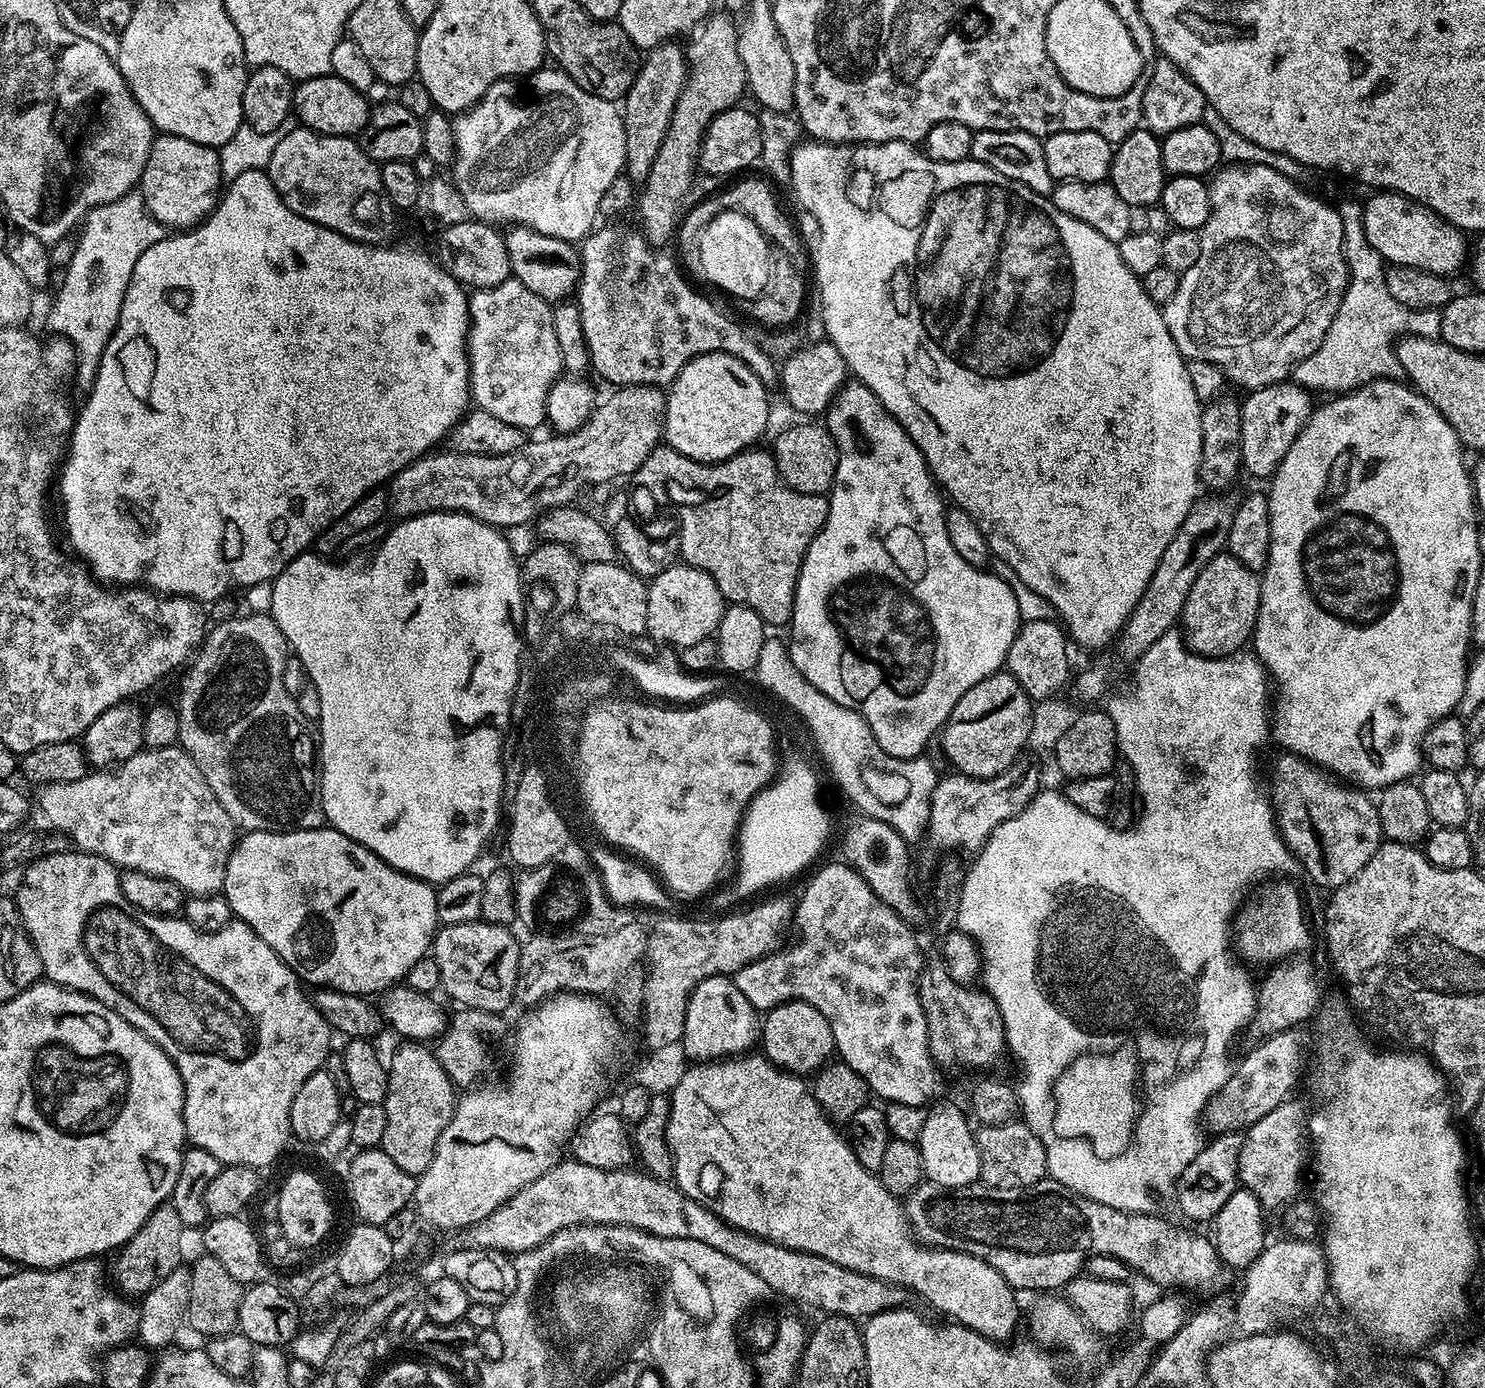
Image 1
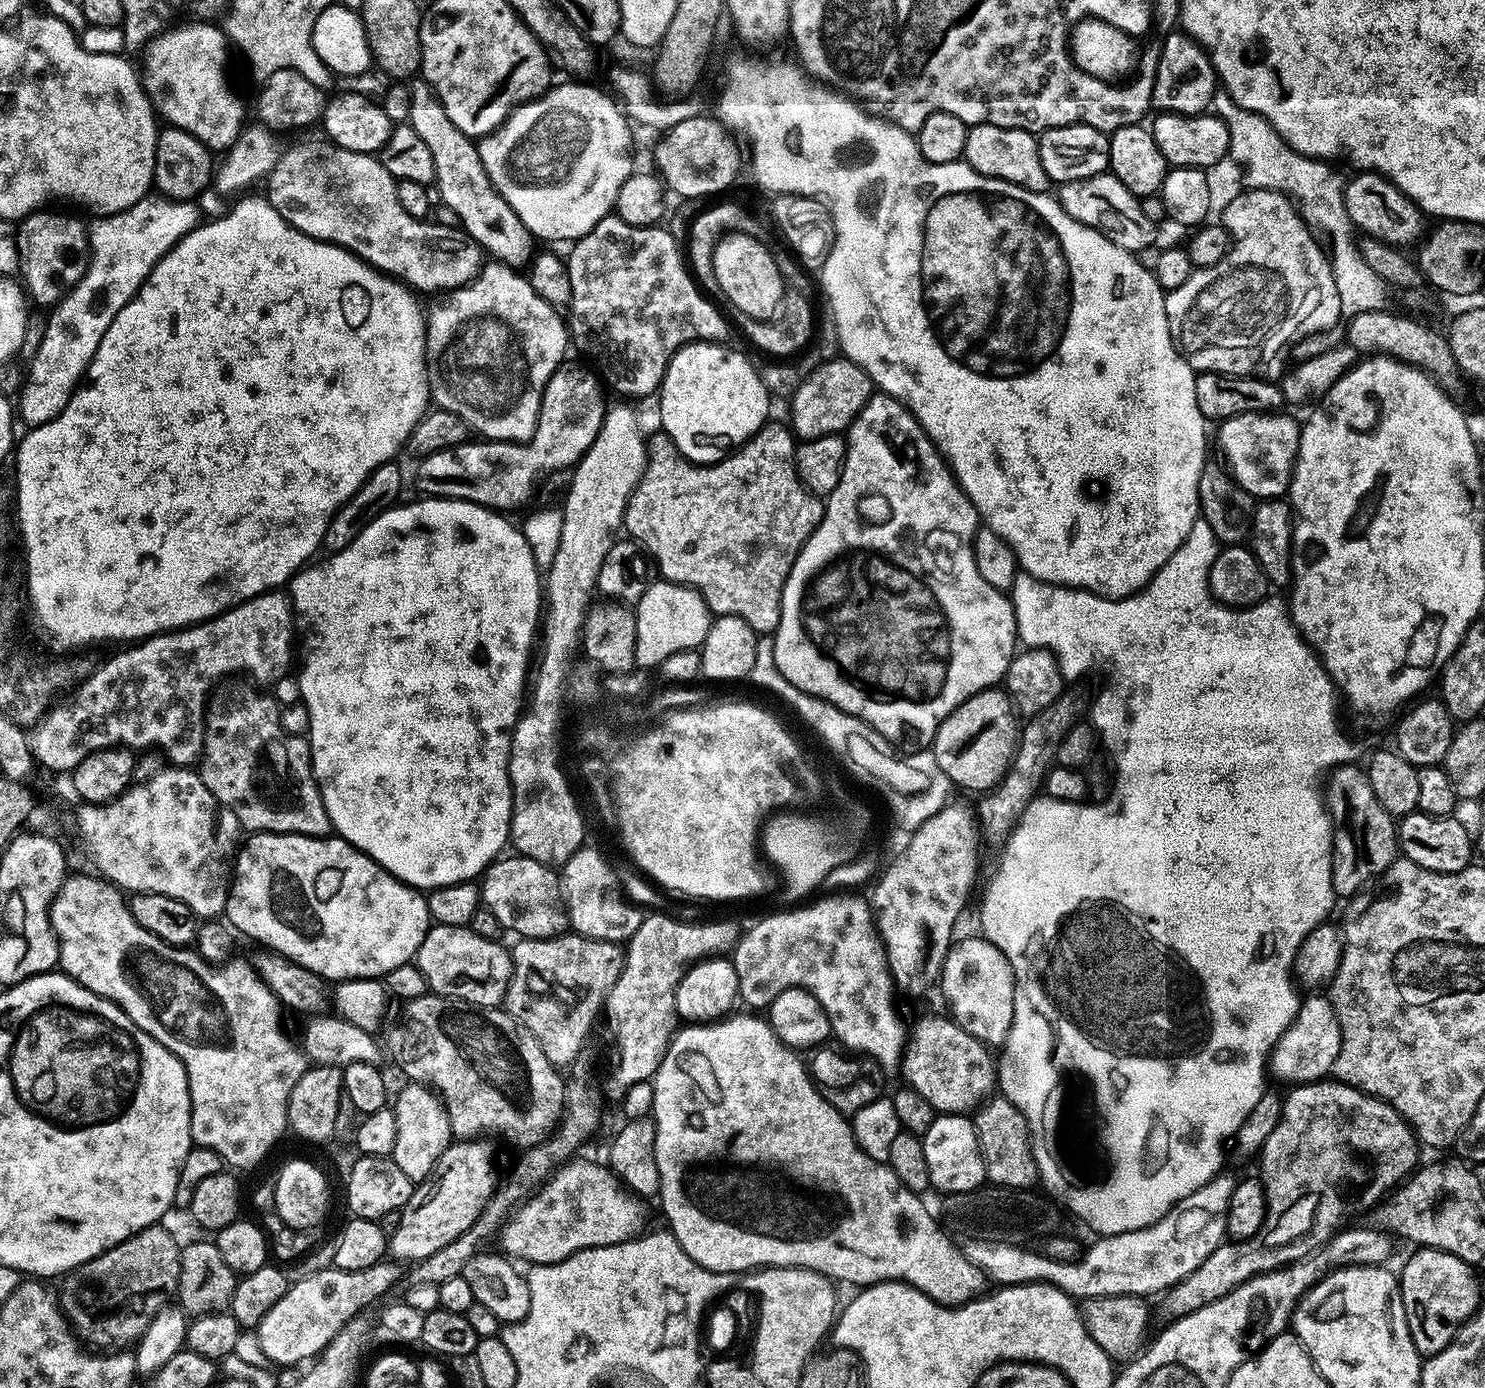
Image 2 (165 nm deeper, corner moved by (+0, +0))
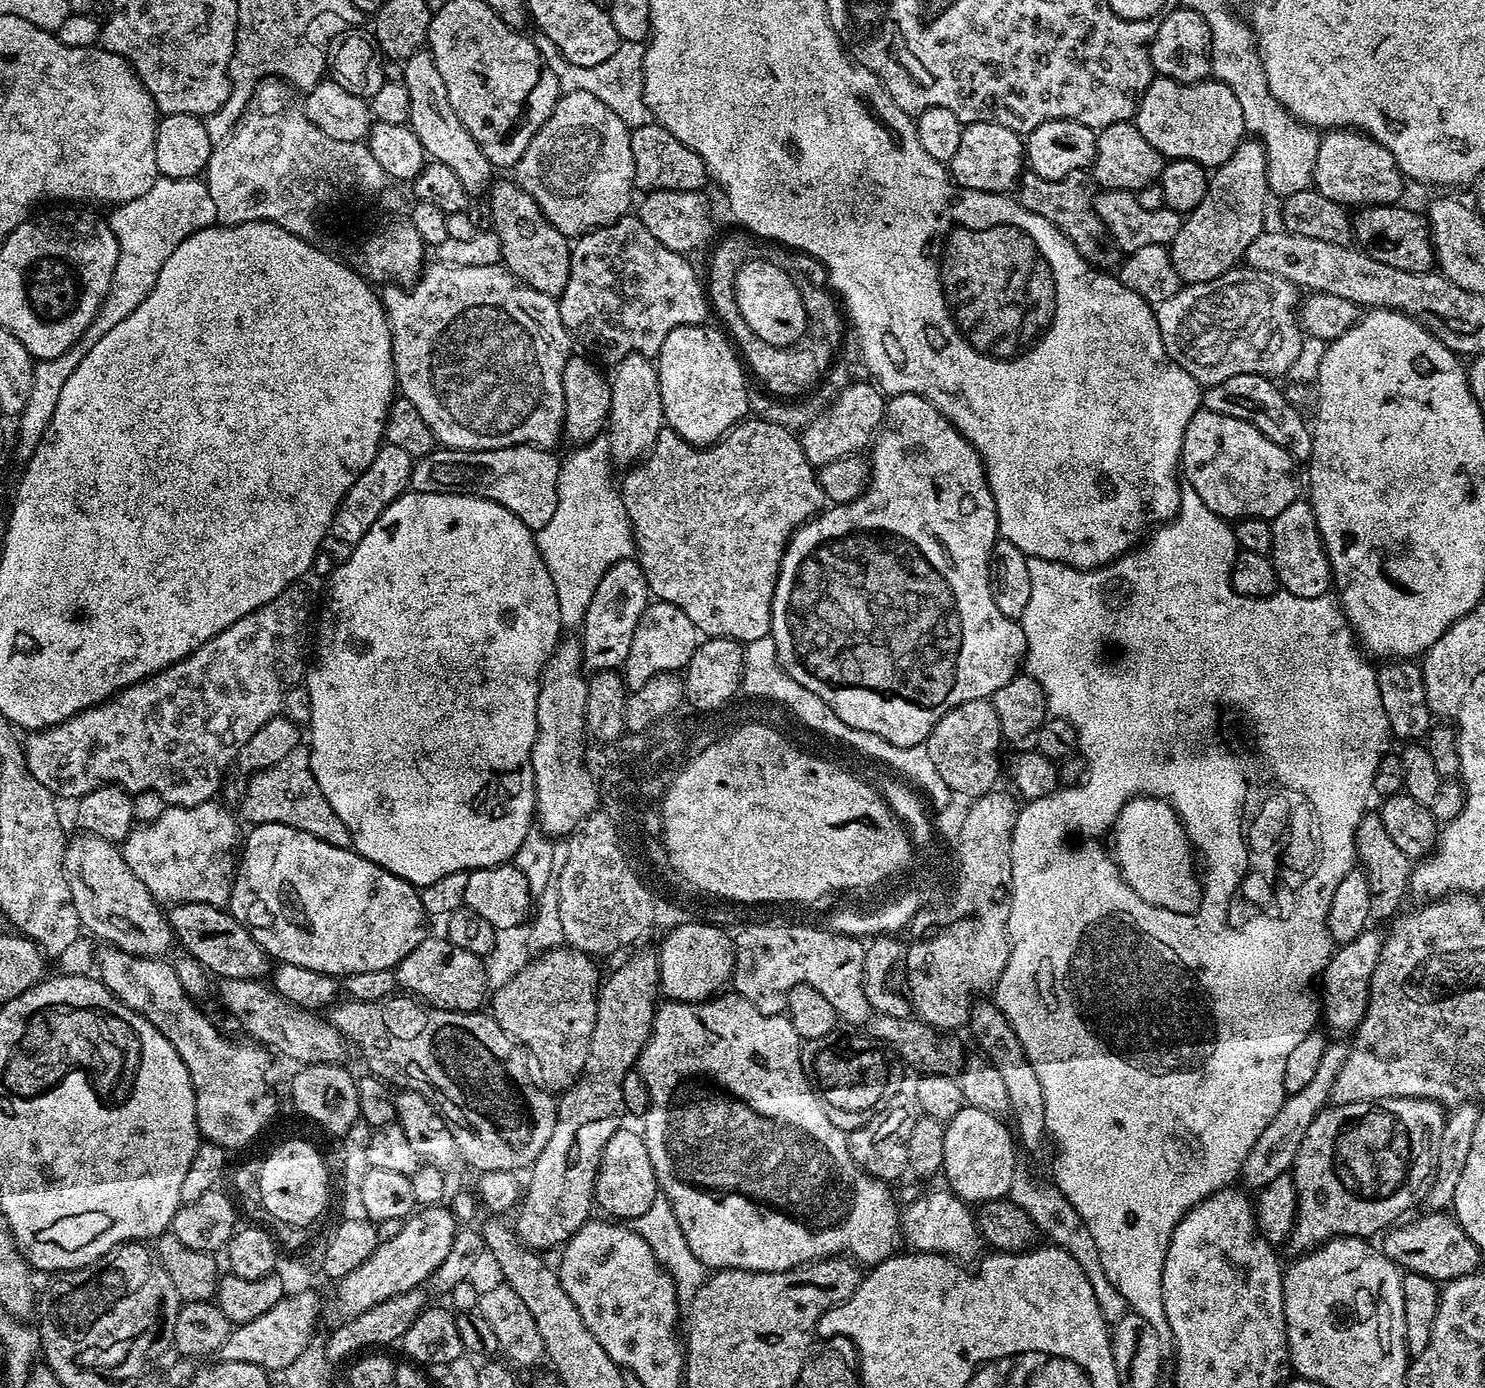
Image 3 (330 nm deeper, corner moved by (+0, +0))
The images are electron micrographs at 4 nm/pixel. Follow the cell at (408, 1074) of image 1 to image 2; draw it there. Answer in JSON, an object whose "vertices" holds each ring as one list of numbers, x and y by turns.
{"vertices":[[408,1082,400,1092,395,1093,394,1111,398,1122,398,1134,394,1137,392,1160,405,1172,406,1178,414,1182,427,1180,435,1173,437,1162,454,1140,444,1101,432,1089]]}

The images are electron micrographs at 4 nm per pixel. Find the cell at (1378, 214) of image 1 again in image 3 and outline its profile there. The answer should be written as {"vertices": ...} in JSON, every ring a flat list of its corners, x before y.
{"vertices":[[1338,128,1325,131,1320,136,1318,158,1314,162,1312,182,1315,191,1334,202,1345,206,1353,206,1352,204,1367,206,1370,204,1400,204,1402,200,1400,195,1404,192,1406,177,1401,172,1398,162,1394,162,1394,154,1390,154,1390,150,1386,150,1386,146,1374,142,1362,132,1357,132,1351,128]]}

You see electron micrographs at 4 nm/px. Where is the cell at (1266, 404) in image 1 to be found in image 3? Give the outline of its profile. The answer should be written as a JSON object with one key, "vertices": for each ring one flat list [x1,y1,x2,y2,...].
{"vertices":[[1201,410,1194,414,1194,418,1190,418,1186,434,1182,438,1180,468,1186,483,1194,486,1194,490,1198,490,1198,498,1202,498,1202,502,1206,502,1206,506,1210,506,1214,514,1229,522,1250,518,1271,522,1298,498,1296,492,1298,464,1292,455,1282,450,1282,446,1270,442,1270,438,1266,438,1266,434,1259,432,1250,421,1230,418,1226,414]]}

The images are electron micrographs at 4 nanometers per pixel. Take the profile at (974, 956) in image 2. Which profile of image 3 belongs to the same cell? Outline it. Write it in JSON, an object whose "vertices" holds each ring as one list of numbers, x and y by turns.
{"vertices":[[991,999,983,1000,972,1005,970,1017,972,1036,976,1039,977,1046,981,1048,977,1049,982,1053,984,1059,991,1062,994,1070,998,1070,1002,1083,1006,1085,1006,1094,1010,1098,1010,1116,1011,1119,1016,1119,1014,1132,1018,1137,1019,1147,1023,1151,1025,1148,1028,1152,1036,1152,1043,1144,1046,1144,1044,1130,1046,1106,1042,1098,1042,1082,1038,1082,1038,1074,1034,1074,1034,1066,1030,1066,1030,1062,1022,1050,1022,1042,1018,1042,1018,1034,1012,1029,1012,1023,1001,1012,999,1005]]}

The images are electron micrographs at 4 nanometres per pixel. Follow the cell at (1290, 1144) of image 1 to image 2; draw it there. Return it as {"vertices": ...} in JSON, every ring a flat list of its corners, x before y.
{"vertices":[[1335,1078,1314,1080,1311,1084,1302,1084,1291,1089,1292,1093,1284,1096,1284,1105,1278,1126,1270,1130,1264,1147,1258,1153,1260,1159,1259,1179,1264,1182,1264,1193,1268,1202,1266,1218,1260,1232,1249,1240,1225,1242,1198,1266,1182,1282,1168,1289,1167,1299,1172,1299,1173,1313,1193,1312,1210,1302,1220,1300,1228,1292,1233,1292,1240,1284,1250,1278,1272,1272,1276,1268,1285,1268,1295,1260,1305,1260,1314,1252,1319,1252,1337,1232,1341,1231,1340,1219,1344,1216,1344,1200,1352,1204,1364,1184,1364,1196,1369,1202,1380,1202,1402,1184,1418,1168,1416,1159,1422,1151,1418,1137,1385,1100,1377,1096,1367,1096,1364,1092,1342,1084]]}

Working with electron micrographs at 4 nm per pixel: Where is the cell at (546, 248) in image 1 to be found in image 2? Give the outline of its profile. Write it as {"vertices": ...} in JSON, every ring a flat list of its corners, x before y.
{"vertices":[[413,79,408,93,410,114,407,123,411,124,414,130,418,130,418,138,422,138,426,146,430,146,430,155,434,157,436,171,434,188,438,193,439,203,441,200,460,219,459,227,467,232,487,255,489,252,493,261,507,264,517,270,523,269,534,254,534,237,530,230,526,230,522,218,514,214,506,198,502,198,502,194,498,194,498,190,490,182,486,166,482,166,477,141,462,134,462,130,458,130,458,126,450,122,436,91,424,79]]}

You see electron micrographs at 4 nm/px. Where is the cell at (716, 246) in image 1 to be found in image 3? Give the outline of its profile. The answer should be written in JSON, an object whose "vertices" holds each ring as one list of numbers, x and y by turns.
{"vertices":[[749,258,738,270,734,282,734,294,738,302,741,318,770,346,786,348,805,339,807,328,810,328,808,311,802,302,799,283,791,280,782,269,768,260]]}

